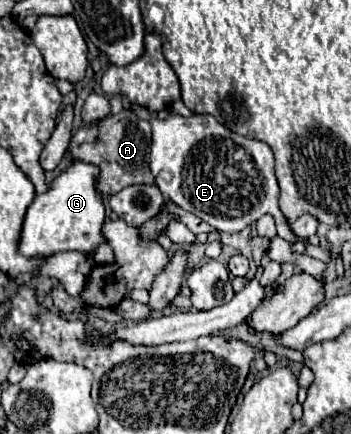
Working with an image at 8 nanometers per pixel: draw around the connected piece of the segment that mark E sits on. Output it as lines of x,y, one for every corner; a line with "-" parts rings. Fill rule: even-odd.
196,113
190,117
172,115
164,121
152,119
150,123
152,123
150,169
164,197
172,199
182,209
194,213
196,217
200,217
202,221
224,233
238,233
246,225
258,221
264,213
274,215
274,219
282,217
278,209
280,189
274,175
274,155
264,141
232,133
210,115
196,115

